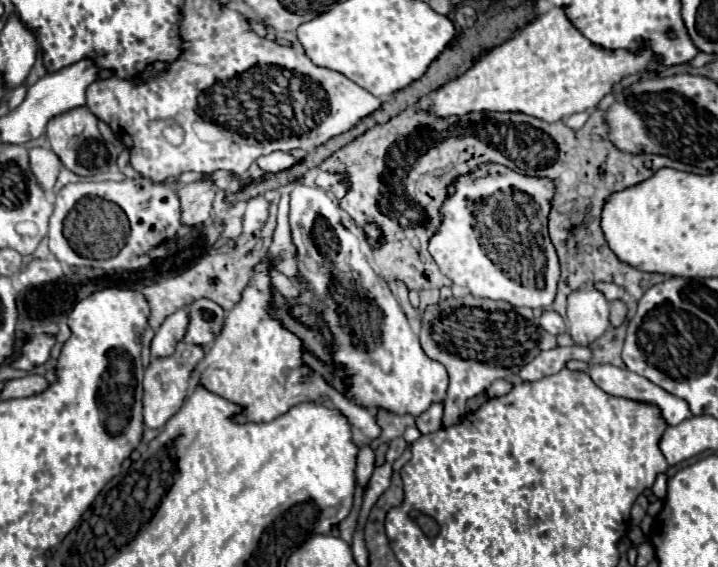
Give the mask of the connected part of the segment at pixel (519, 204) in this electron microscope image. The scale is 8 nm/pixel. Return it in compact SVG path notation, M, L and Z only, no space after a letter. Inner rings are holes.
M481 165L475 173L455 181L455 191L445 201L443 225L429 243L435 263L455 285L467 287L475 297L501 299L515 307L547 309L557 293L559 261L547 235L547 213L551 209L553 183L549 179L525 177L503 165Z

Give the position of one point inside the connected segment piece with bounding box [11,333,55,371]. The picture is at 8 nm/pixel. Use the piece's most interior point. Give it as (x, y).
(37, 350)

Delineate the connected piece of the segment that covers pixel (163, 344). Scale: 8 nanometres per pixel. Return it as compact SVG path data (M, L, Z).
M177 309L155 331L155 337L151 341L151 355L153 357L171 355L175 351L175 345L185 337L187 327L189 327L189 311L187 309Z

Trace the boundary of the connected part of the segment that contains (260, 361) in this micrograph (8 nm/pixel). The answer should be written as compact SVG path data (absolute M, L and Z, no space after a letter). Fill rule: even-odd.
M269 257L261 259L253 267L253 277L243 289L241 301L237 301L235 307L227 313L221 335L213 341L203 361L197 365L201 385L233 403L243 405L243 413L237 415L235 421L271 421L289 411L293 405L313 399L325 399L335 409L339 409L349 419L349 423L367 439L379 439L381 427L375 413L359 405L353 407L349 399L345 399L345 395L329 387L325 379L303 361L303 341L271 315L269 309L273 291L269 271L275 267L277 265Z

